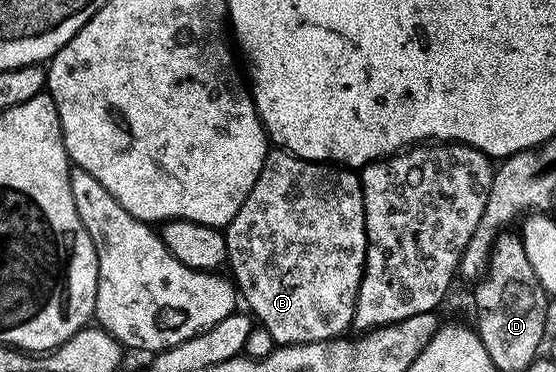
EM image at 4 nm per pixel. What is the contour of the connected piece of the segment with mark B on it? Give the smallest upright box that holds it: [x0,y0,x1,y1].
[225,149,367,345]

